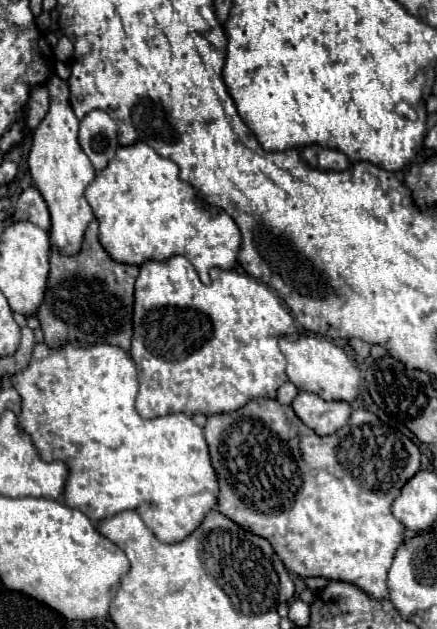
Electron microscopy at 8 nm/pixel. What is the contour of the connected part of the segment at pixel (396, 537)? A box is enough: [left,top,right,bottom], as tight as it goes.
[203,399,421,601]

